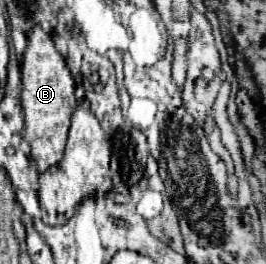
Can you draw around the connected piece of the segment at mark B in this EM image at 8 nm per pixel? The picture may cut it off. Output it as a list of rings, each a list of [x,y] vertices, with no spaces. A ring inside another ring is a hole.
[[[39,25],[27,35],[27,49],[21,61],[21,105],[25,109],[25,139],[29,143],[29,155],[37,161],[39,173],[61,161],[69,117],[77,105],[75,99],[75,81],[71,71],[63,59],[63,55],[55,49],[53,37],[45,33]]]

